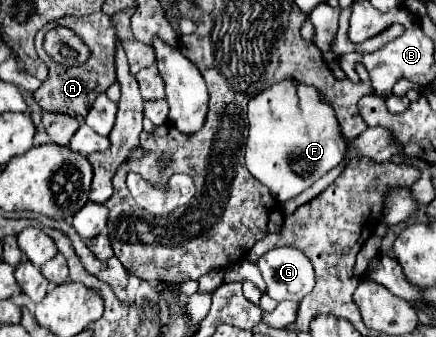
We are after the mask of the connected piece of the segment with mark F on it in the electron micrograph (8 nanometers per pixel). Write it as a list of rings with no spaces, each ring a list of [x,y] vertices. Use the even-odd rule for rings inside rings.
[[[282,81],[258,93],[247,105],[248,136],[246,139],[246,167],[262,185],[266,185],[278,203],[296,197],[314,181],[336,167],[344,155],[340,127],[320,93],[304,83]]]

